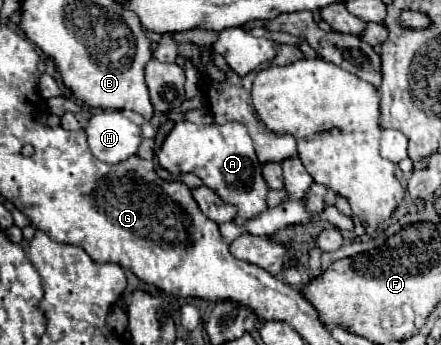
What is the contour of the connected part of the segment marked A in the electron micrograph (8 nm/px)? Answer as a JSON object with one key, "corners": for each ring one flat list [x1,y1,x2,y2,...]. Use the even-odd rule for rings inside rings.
{"corners":[[177,122,175,128,163,142,159,156,161,168,169,174,185,174,191,172,203,180,207,188,219,194,225,204,237,208,237,216,233,222,243,226,249,218,265,212,269,186,261,174,261,162,257,160,253,140,243,122,225,122,225,124,193,124,193,122]]}

